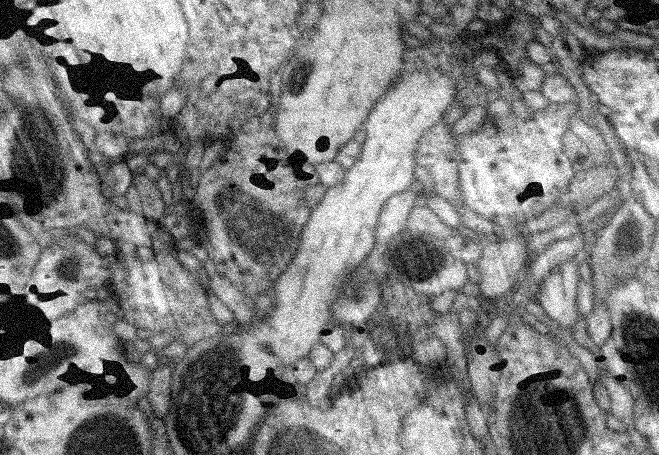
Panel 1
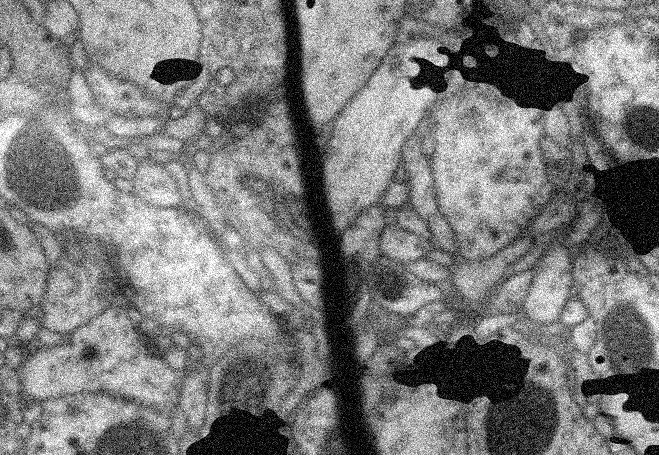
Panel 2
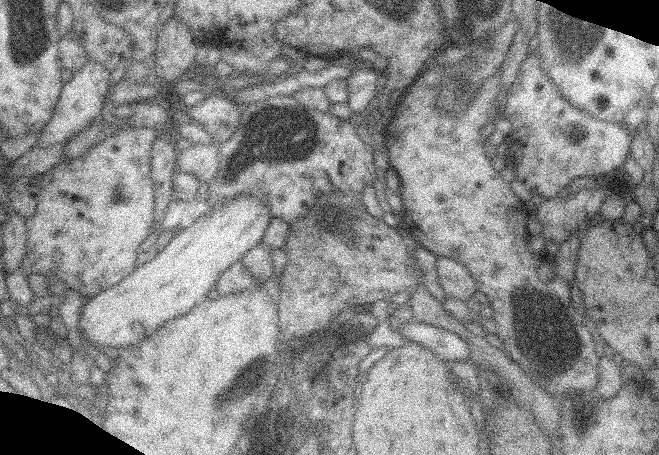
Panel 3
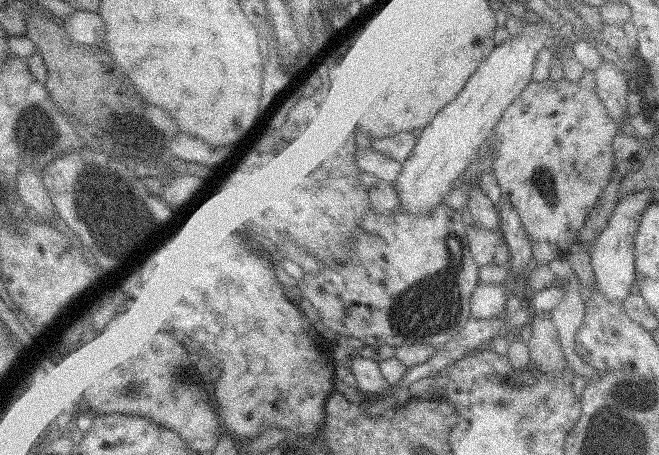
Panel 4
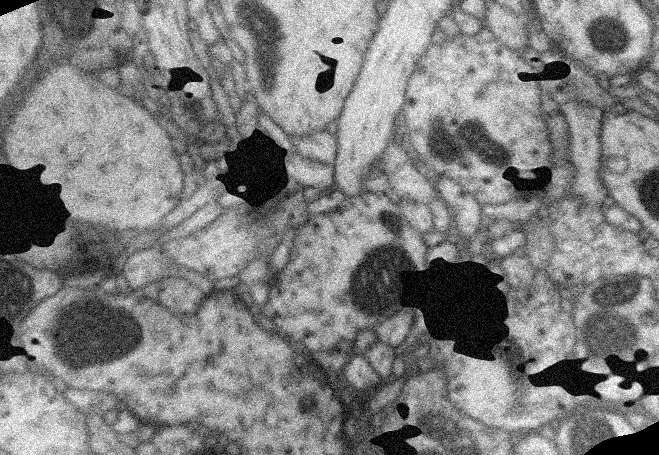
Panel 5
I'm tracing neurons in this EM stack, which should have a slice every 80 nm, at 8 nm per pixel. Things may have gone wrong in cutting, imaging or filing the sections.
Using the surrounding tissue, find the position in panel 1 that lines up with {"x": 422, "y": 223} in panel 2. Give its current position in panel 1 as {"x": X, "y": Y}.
{"x": 445, "y": 207}

